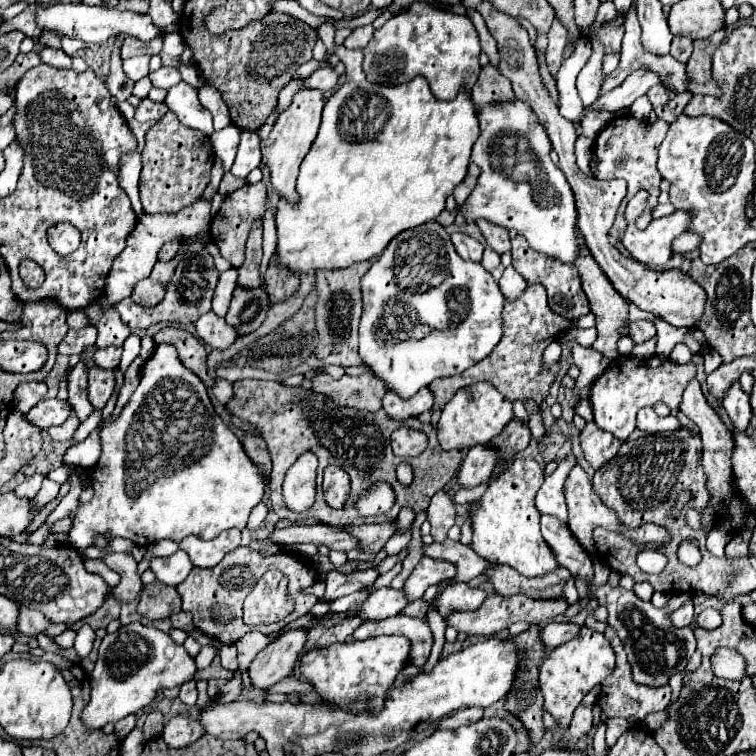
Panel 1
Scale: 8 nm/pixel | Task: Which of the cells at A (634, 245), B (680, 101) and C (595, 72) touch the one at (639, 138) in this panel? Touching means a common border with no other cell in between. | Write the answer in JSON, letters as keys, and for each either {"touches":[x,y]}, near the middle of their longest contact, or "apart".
{"A":{"touches":[644,228]},"B":{"touches":[663,120]},"C":"apart"}

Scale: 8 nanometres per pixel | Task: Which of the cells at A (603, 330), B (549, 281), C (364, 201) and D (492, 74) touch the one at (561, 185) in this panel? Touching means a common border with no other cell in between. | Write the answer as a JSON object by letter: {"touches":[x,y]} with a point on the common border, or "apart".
{"A":{"touches":[576,245]},"B":{"touches":[543,252]},"C":{"touches":[478,133]},"D":{"touches":[495,102]}}

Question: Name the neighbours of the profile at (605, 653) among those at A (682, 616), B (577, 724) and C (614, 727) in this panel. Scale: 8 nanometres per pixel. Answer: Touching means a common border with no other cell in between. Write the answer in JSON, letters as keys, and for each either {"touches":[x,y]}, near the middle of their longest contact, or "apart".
{"A":"apart","B":{"touches":[572,716]},"C":"apart"}

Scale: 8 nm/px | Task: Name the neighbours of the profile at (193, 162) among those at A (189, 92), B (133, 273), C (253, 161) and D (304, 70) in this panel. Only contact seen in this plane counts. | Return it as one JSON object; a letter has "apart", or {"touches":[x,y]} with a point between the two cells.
{"A":{"touches":[185,124]},"B":{"touches":[172,212]},"C":"apart","D":"apart"}

